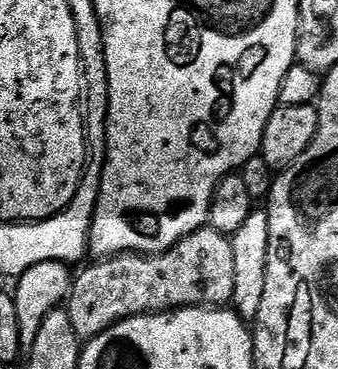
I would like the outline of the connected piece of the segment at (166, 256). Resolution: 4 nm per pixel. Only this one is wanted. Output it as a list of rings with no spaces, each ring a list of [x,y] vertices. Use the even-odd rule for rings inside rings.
[[[208,226],[187,234],[165,252],[142,254],[123,252],[119,256],[106,256],[86,263],[81,273],[74,275],[67,297],[71,326],[83,342],[94,340],[111,326],[132,316],[145,316],[149,312],[176,312],[179,308],[220,308],[233,298],[235,286],[235,254],[233,241],[228,235]]]

